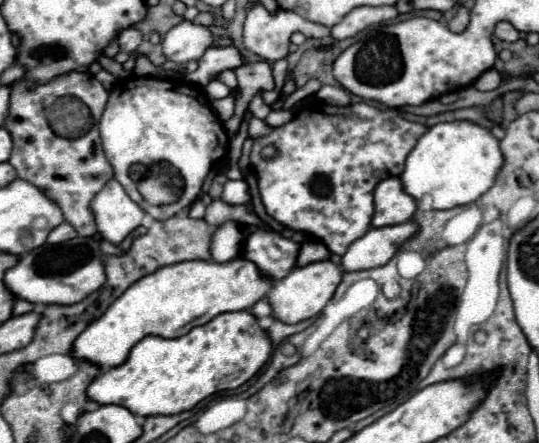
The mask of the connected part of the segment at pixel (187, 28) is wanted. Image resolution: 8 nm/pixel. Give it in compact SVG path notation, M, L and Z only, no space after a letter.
M182 20L162 40L164 56L176 64L200 60L200 56L214 44L214 36L206 26Z

